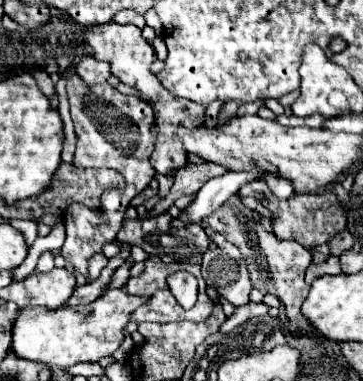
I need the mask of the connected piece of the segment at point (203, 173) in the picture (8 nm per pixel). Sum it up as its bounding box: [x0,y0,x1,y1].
[148,163,228,215]

